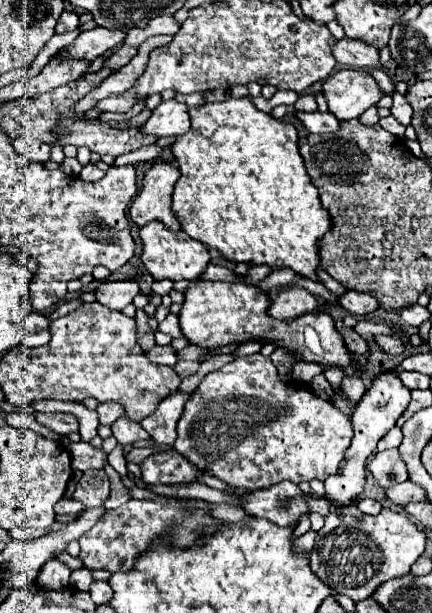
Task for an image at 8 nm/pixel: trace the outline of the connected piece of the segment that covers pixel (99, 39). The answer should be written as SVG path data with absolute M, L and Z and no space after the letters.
M94 28L94 30L84 30L80 36L62 50L68 58L84 58L92 62L94 58L102 56L104 52L118 48L126 38L126 32L122 30L108 30L108 28Z

